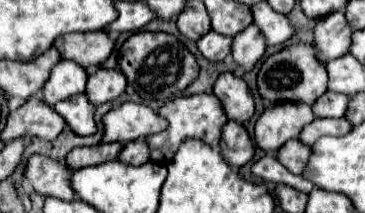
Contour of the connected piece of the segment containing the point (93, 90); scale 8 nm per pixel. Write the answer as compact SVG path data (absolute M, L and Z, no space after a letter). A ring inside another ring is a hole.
M99 67L93 75L89 75L85 95L93 105L101 105L117 99L125 91L125 85L127 79L121 71Z

